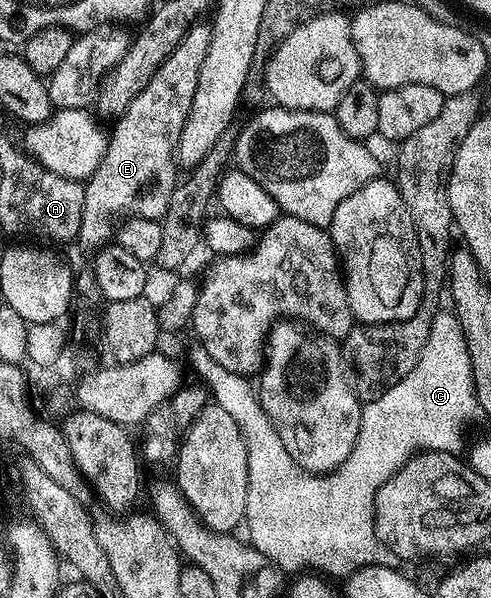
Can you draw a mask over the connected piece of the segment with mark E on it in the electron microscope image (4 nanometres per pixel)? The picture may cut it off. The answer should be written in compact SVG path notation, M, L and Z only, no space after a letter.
M195 24L176 44L172 56L160 64L158 71L148 80L144 92L128 104L128 108L113 123L114 131L108 134L106 151L100 160L98 167L85 179L84 208L80 220L80 232L77 236L79 243L86 246L99 247L111 237L110 217L113 214L121 216L133 216L135 218L152 218L161 220L166 216L168 200L172 200L172 192L176 185L174 170L176 171L176 155L180 132L184 128L184 120L188 120L188 108L192 108L192 96L196 96L196 80L200 80L200 64L204 64L204 56L208 56L208 44L210 43L210 26Z

